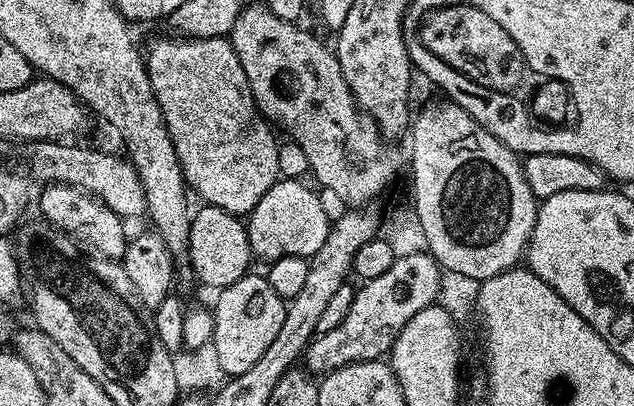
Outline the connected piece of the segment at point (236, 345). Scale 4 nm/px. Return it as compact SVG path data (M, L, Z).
M248 274L243 276L233 286L222 289L218 293L213 307L215 325L213 326L211 342L217 346L218 361L227 378L237 374L245 374L265 350L273 343L273 338L281 330L281 322L285 322L287 305L276 294L273 286L269 286L266 275Z

